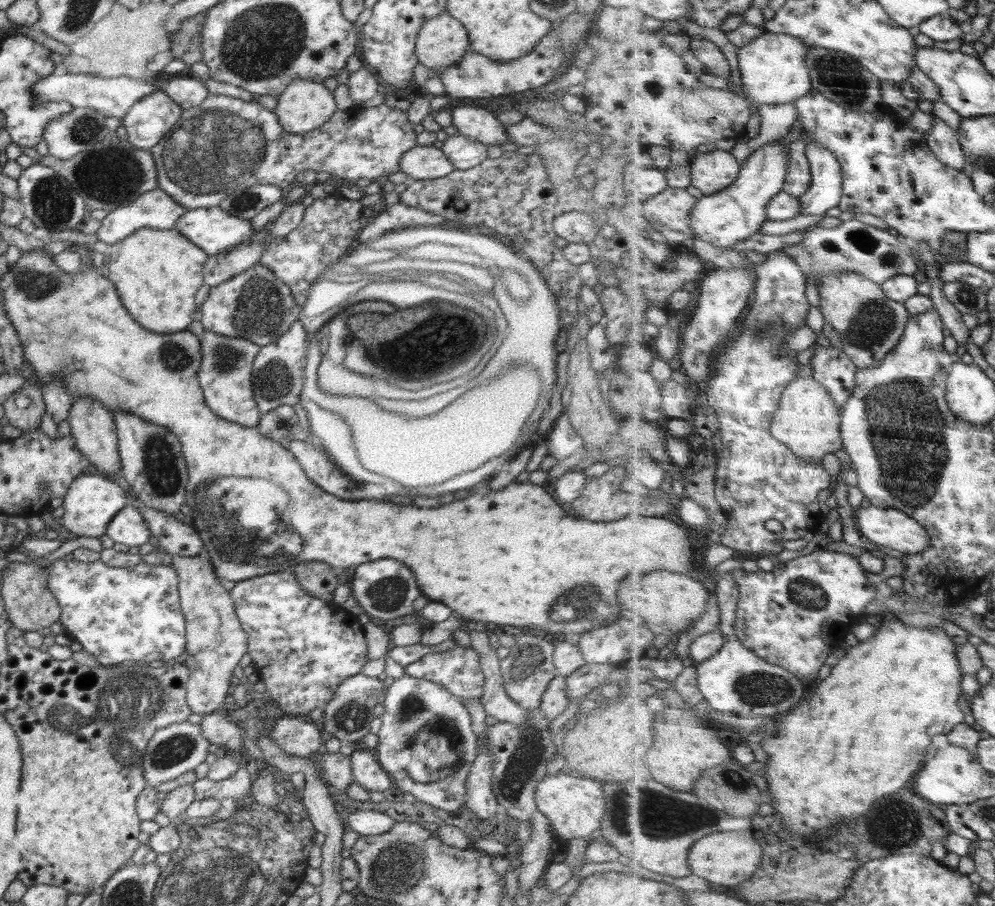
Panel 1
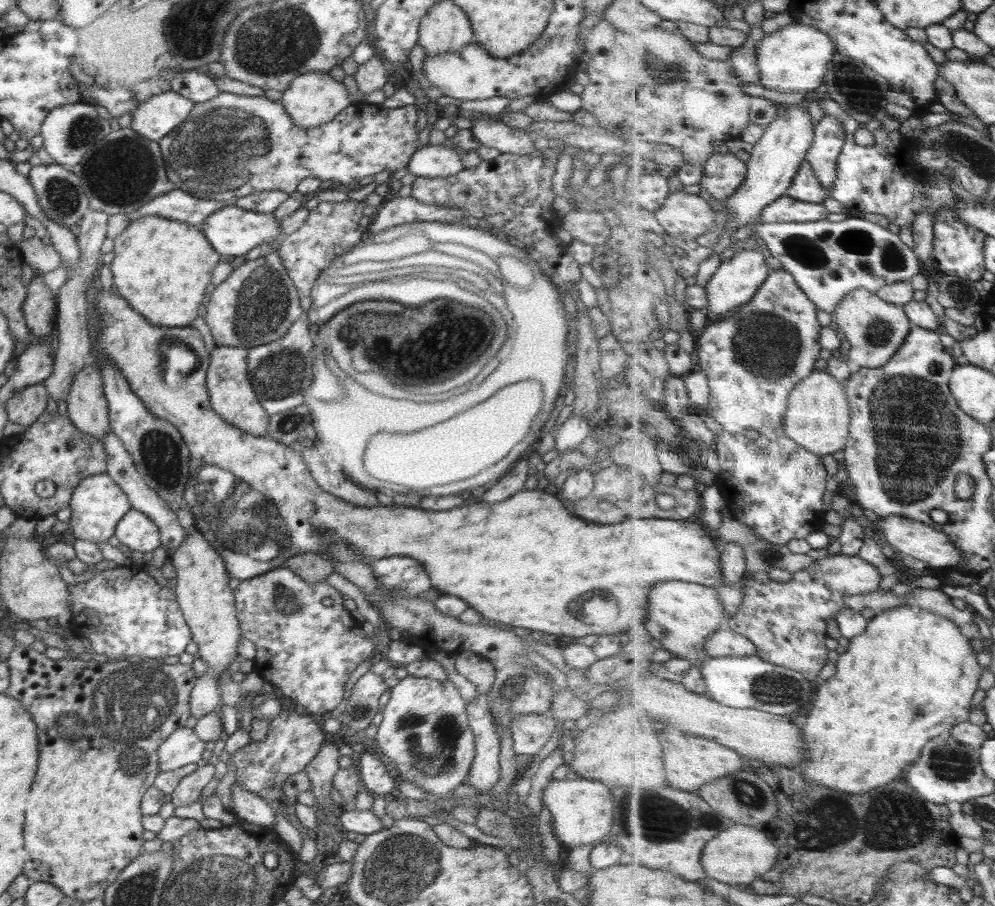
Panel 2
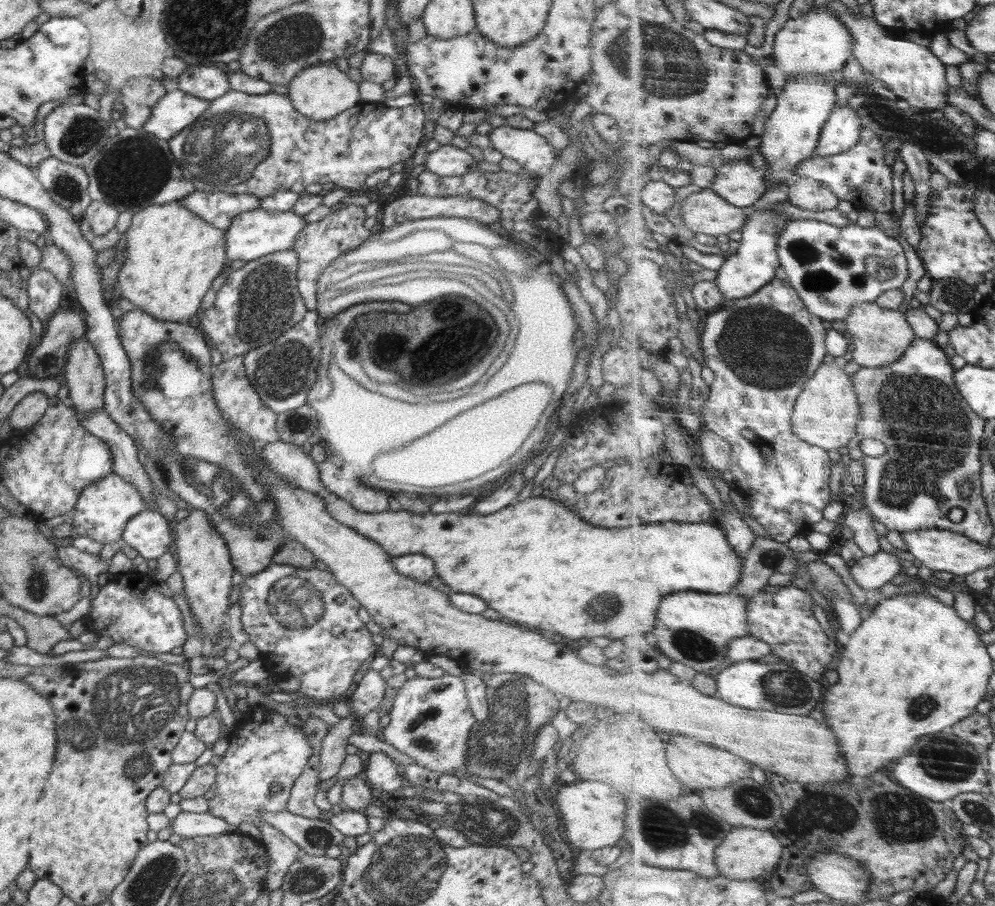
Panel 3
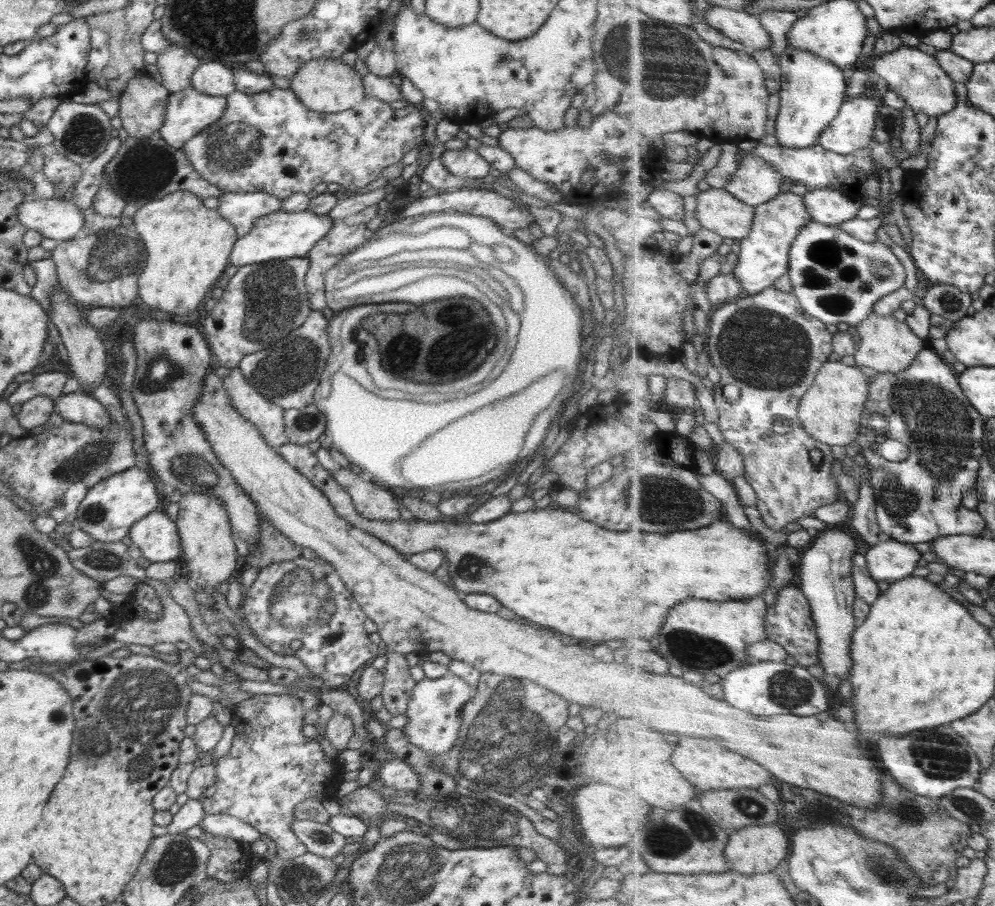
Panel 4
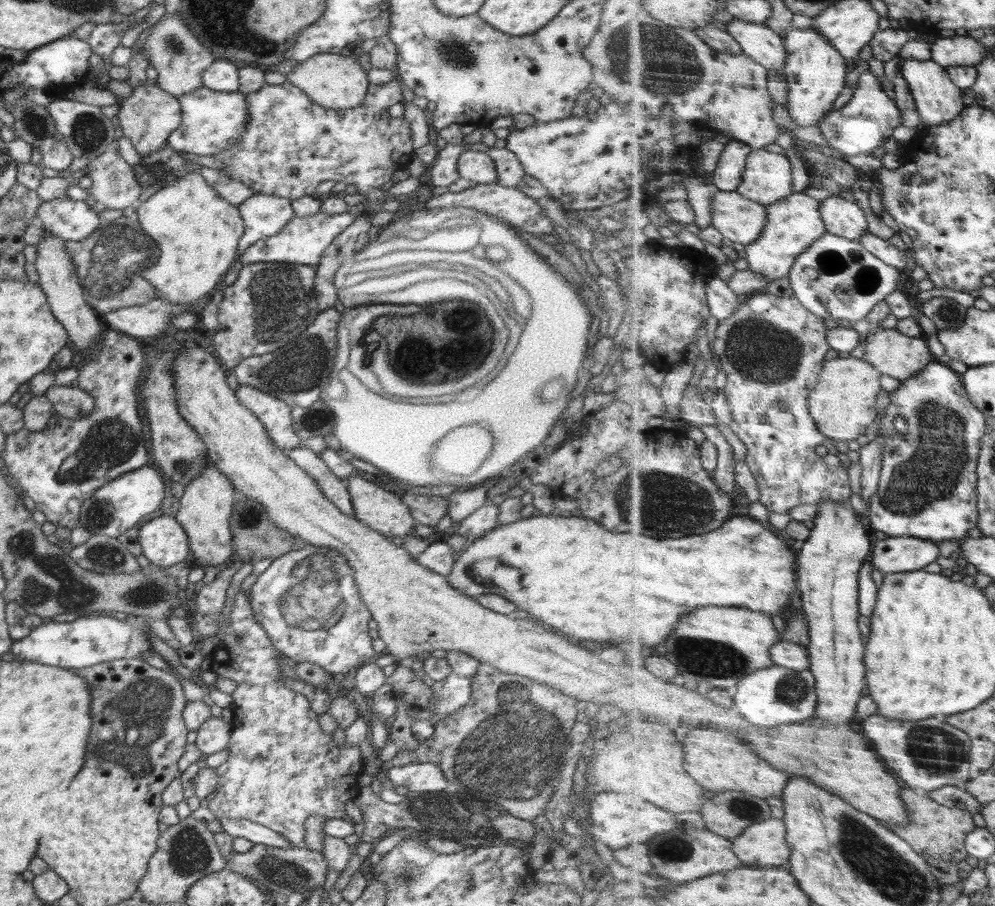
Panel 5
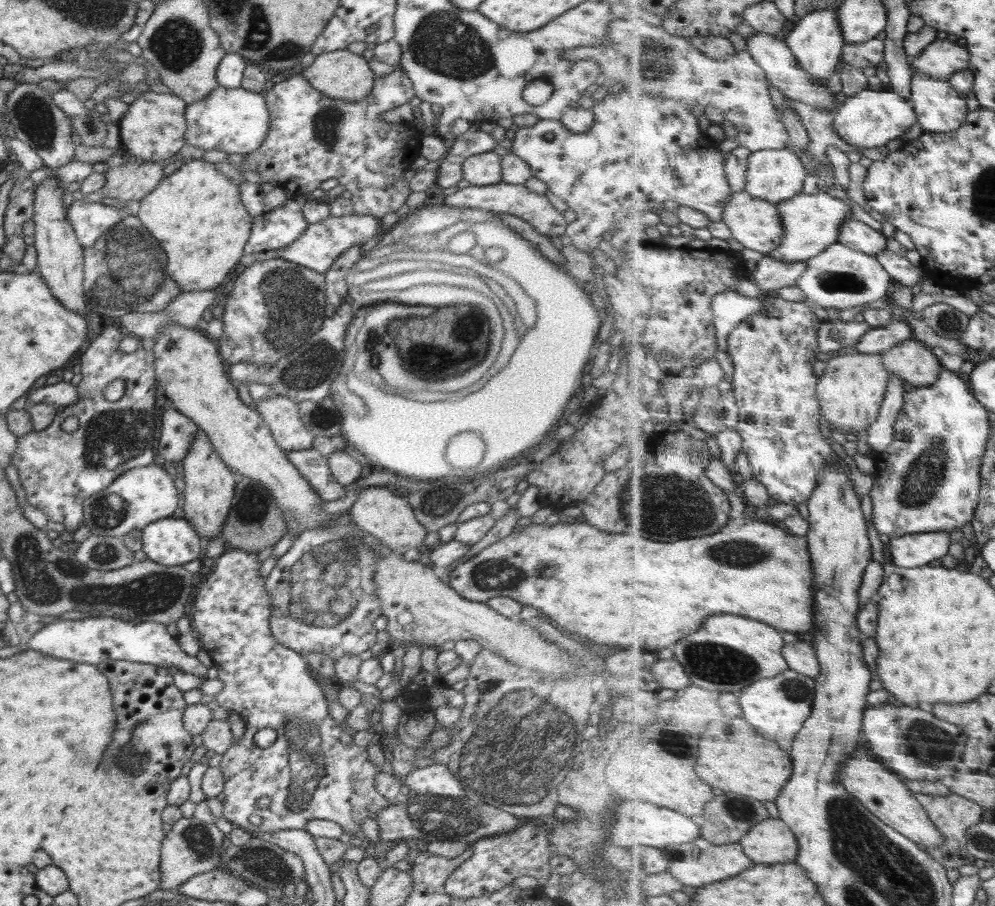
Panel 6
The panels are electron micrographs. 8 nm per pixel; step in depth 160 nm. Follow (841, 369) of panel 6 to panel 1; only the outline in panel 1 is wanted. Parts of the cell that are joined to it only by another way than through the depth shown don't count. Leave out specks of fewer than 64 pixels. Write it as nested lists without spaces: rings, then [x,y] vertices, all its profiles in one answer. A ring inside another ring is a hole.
[[[813,376],[800,377],[784,391],[780,410],[775,414],[772,435],[788,445],[804,461],[823,461],[826,454],[845,449],[842,408],[839,408],[831,392],[819,380]]]

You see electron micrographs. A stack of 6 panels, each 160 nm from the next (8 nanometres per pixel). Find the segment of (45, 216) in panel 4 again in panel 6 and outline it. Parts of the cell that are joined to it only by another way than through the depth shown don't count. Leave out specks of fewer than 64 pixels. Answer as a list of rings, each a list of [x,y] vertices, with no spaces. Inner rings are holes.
[[[74,199],[67,207],[67,221],[83,247],[91,247],[104,232],[110,231],[123,219],[119,205],[110,202],[88,202]]]

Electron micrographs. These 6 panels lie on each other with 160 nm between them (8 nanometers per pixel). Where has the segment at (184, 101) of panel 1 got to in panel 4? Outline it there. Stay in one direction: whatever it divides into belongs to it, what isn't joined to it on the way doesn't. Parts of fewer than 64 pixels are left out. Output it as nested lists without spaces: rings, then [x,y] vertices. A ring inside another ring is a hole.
[[[218,62],[200,63],[193,70],[191,88],[216,97],[226,97],[237,91],[231,67]]]

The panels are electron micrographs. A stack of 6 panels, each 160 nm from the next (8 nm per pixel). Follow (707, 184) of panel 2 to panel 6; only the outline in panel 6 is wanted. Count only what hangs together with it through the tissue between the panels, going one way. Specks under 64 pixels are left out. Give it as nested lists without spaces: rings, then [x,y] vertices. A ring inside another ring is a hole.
[[[790,147],[782,149],[766,149],[753,152],[750,157],[748,184],[746,192],[756,198],[772,201],[774,204],[790,200],[804,190],[806,176],[809,175],[804,161]]]

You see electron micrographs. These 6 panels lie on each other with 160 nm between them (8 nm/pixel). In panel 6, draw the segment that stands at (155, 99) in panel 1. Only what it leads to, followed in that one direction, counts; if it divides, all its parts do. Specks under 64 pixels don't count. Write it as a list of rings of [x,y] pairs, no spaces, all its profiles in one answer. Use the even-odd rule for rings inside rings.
[[[218,87],[202,100],[192,101],[185,107],[188,130],[184,140],[202,150],[221,150],[229,154],[255,151],[269,131],[270,115],[263,94],[244,88]]]

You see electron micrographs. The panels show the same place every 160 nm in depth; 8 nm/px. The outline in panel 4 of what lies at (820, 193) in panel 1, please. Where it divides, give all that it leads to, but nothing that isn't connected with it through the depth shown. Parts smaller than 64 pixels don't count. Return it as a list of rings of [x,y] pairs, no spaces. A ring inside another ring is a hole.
[[[875,78],[868,80],[868,91],[861,94],[860,97],[854,98],[852,101],[847,101],[842,106],[840,114],[832,121],[831,126],[823,132],[818,144],[828,150],[847,155],[865,149],[866,147],[872,147],[878,142],[875,130],[879,121],[879,112],[883,102],[886,100],[886,96],[875,94],[875,81]]]

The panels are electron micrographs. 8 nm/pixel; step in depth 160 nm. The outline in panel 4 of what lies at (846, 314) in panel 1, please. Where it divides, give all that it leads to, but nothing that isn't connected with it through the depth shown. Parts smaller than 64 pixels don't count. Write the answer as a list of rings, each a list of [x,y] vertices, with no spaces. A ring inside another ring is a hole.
[[[876,312],[857,325],[857,337],[859,350],[854,354],[856,363],[869,366],[879,373],[905,371],[916,362],[918,355],[922,354],[926,347],[930,347],[929,341],[920,338],[906,321],[900,322],[894,315]]]

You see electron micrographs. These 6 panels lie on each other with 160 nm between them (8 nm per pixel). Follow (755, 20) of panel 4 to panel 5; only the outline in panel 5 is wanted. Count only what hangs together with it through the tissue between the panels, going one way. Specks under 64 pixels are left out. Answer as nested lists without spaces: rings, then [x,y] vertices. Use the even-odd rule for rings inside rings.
[[[734,19],[727,24],[727,32],[743,46],[743,52],[753,56],[770,71],[786,74],[785,64],[789,50],[785,39],[767,25]]]

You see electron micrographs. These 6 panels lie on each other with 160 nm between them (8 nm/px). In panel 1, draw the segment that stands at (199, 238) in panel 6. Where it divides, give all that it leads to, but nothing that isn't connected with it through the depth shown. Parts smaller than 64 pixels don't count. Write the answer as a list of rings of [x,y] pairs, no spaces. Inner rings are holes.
[[[142,228],[110,246],[107,279],[113,282],[122,304],[140,326],[152,332],[180,332],[187,330],[198,310],[194,297],[200,286],[205,284],[201,272],[208,257],[207,252],[200,250],[174,228],[169,230]]]

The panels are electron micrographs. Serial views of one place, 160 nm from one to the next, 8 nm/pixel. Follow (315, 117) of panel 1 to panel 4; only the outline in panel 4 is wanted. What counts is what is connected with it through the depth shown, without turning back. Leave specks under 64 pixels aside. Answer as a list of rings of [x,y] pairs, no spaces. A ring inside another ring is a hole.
[[[316,58],[301,64],[293,75],[290,89],[308,110],[314,112],[342,112],[354,108],[366,97],[360,74],[354,67],[343,64],[340,58]]]

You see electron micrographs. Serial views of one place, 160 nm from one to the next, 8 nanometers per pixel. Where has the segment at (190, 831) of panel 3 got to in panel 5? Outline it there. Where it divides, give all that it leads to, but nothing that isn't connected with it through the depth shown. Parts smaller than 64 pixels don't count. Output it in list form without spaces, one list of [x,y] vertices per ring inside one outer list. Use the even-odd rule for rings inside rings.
[[[221,818],[223,831],[230,836],[246,838],[253,844],[267,844],[278,848],[291,847],[289,840],[264,825],[246,820]]]

